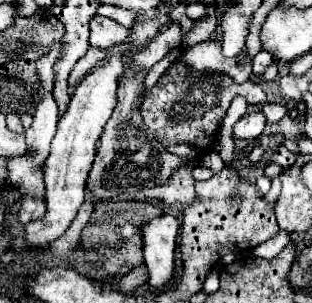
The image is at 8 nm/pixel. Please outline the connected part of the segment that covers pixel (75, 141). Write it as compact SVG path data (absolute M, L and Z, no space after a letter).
M178 21L170 23L164 31L158 31L152 41L138 47L132 53L114 53L110 59L106 59L106 65L100 65L94 69L94 73L86 75L80 85L76 87L68 111L58 121L58 131L52 141L50 155L46 159L44 169L44 183L46 183L46 205L48 213L42 221L32 221L26 225L26 245L28 247L48 247L50 241L60 237L70 223L74 221L80 205L84 203L84 187L86 187L86 175L92 167L94 153L96 153L96 141L102 135L102 129L106 121L110 119L110 113L116 105L118 95L118 81L122 79L122 73L126 69L142 69L150 71L158 61L164 59L164 55L172 51L184 49L184 33Z

